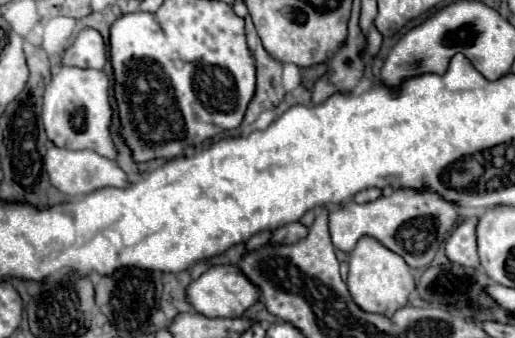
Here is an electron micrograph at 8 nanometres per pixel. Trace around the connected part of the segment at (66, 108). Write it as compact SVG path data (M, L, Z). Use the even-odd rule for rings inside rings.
M61 66L45 88L43 100L43 124L47 138L59 148L71 150L95 150L97 154L115 160L117 150L111 138L113 108L109 104L109 76L103 70Z

